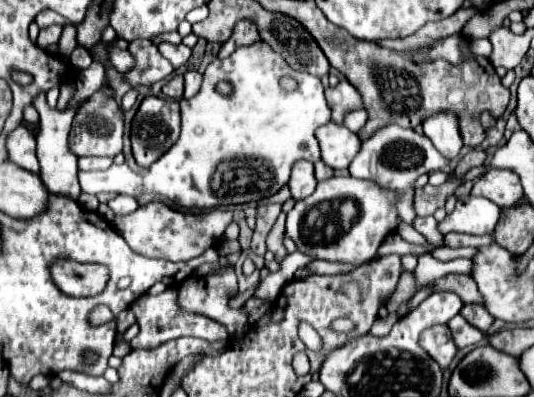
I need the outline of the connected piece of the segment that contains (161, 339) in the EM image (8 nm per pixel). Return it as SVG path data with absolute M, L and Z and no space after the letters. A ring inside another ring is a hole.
M169 287L155 297L153 295L141 297L131 305L131 309L137 317L139 327L141 327L139 335L131 339L133 349L151 349L151 347L157 347L157 345L169 341L169 339L177 339L177 337L185 337L185 335L201 337L207 341L221 341L228 338L227 330L221 323L217 323L205 315L199 315L199 313L189 313L179 305L179 287Z

